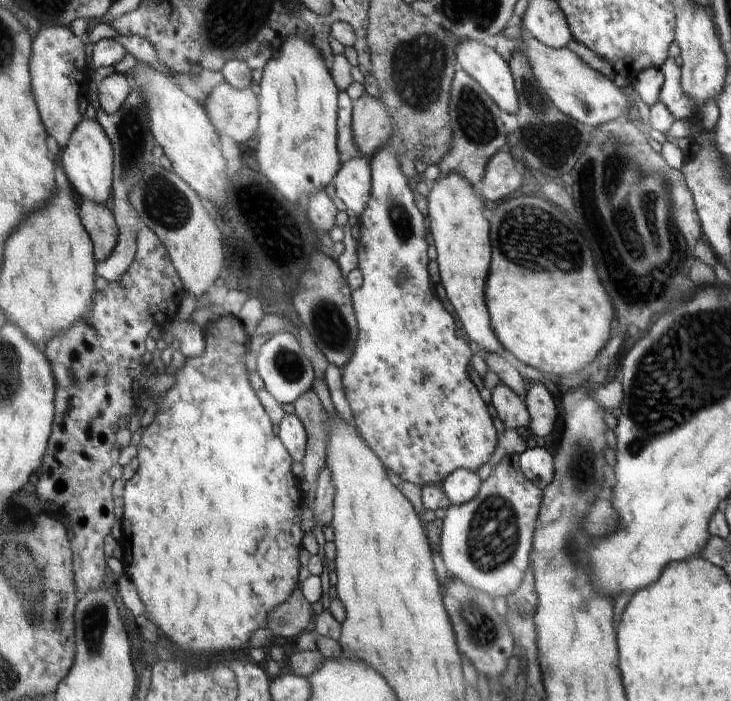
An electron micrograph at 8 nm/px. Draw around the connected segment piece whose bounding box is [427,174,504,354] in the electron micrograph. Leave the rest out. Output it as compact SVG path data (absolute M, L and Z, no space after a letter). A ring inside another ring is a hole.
M460 174L440 176L430 186L427 196L428 218L430 220L430 234L434 240L434 248L438 254L438 263L441 284L445 288L448 300L460 318L462 330L466 336L476 342L481 350L486 352L502 353L503 344L500 344L495 329L490 324L484 288L491 265L490 230L488 222L482 214L482 198L474 196L472 184Z

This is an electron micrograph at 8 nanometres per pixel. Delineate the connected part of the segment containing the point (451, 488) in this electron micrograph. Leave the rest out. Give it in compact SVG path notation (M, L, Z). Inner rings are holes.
M458 468L443 480L441 486L452 504L464 504L478 494L482 480L477 471Z

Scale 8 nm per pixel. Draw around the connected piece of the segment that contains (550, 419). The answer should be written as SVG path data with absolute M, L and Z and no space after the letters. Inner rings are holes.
M536 382L527 388L524 401L530 415L528 429L535 436L548 438L550 432L554 430L558 416L558 408L552 394L542 386L542 383Z

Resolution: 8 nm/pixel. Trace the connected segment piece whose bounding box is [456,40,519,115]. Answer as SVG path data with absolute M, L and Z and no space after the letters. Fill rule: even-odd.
M462 40L457 45L460 67L480 84L502 113L516 115L519 91L507 60L484 43Z

